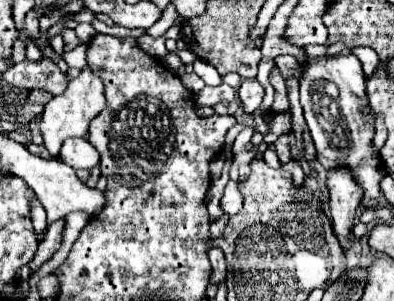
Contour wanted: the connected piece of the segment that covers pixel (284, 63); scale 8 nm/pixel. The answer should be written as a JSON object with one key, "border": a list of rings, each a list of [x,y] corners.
{"border":[[[281,54],[281,56],[275,58],[275,64],[277,64],[277,68],[283,72],[285,78],[287,78],[289,74],[293,74],[293,76],[299,78],[299,62],[297,62],[293,56],[289,56],[289,54]]]}

